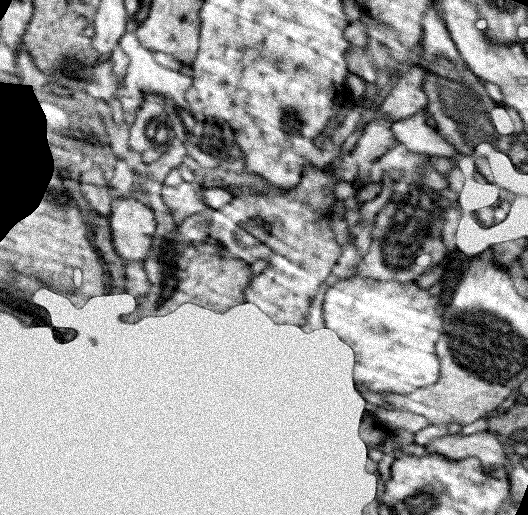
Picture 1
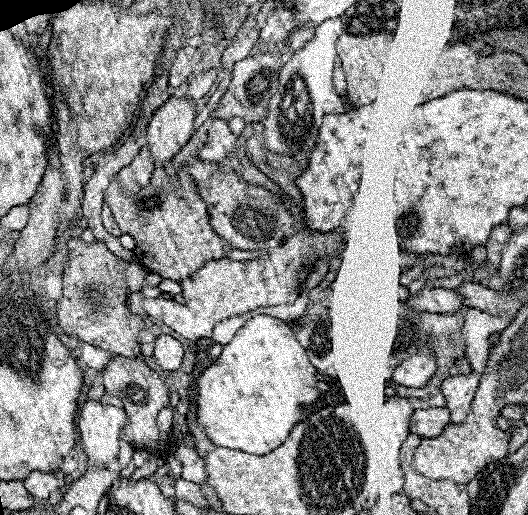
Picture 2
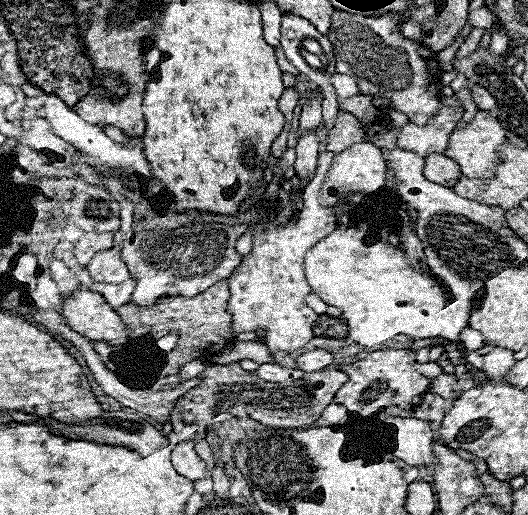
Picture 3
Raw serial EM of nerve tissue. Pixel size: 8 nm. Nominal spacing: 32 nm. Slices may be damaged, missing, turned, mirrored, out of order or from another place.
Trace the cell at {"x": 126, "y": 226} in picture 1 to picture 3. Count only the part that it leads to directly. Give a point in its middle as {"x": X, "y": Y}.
{"x": 91, "y": 317}

